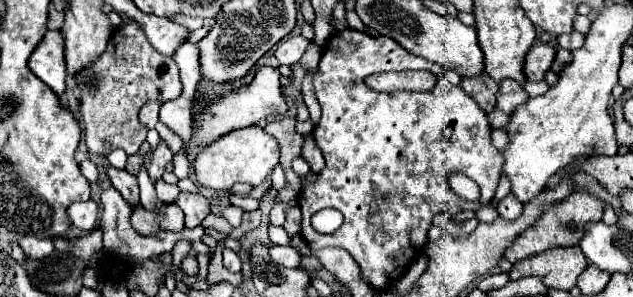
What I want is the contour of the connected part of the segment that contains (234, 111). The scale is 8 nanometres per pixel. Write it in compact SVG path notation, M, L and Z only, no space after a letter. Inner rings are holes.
M262 66L250 84L232 88L226 96L218 96L216 100L208 100L208 96L204 96L204 90L216 90L216 84L206 82L204 78L198 82L196 96L192 102L194 132L188 142L188 148L208 146L216 138L220 138L236 128L246 128L246 126L258 124L260 120L276 120L278 116L284 116L288 110L288 104L286 104L284 96L280 94L280 72L278 72L278 68L272 68L272 66ZM200 102L204 102L202 110L200 110Z

